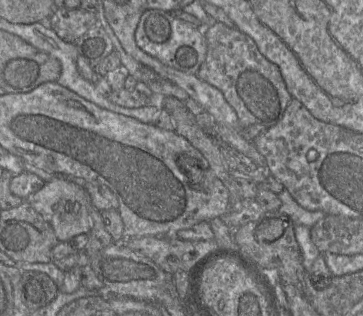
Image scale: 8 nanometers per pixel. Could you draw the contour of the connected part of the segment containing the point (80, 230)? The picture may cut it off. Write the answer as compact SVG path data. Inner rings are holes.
M56 175L24 201L28 202L51 225L59 242L69 242L73 237L88 234L91 230L88 192L82 182Z

